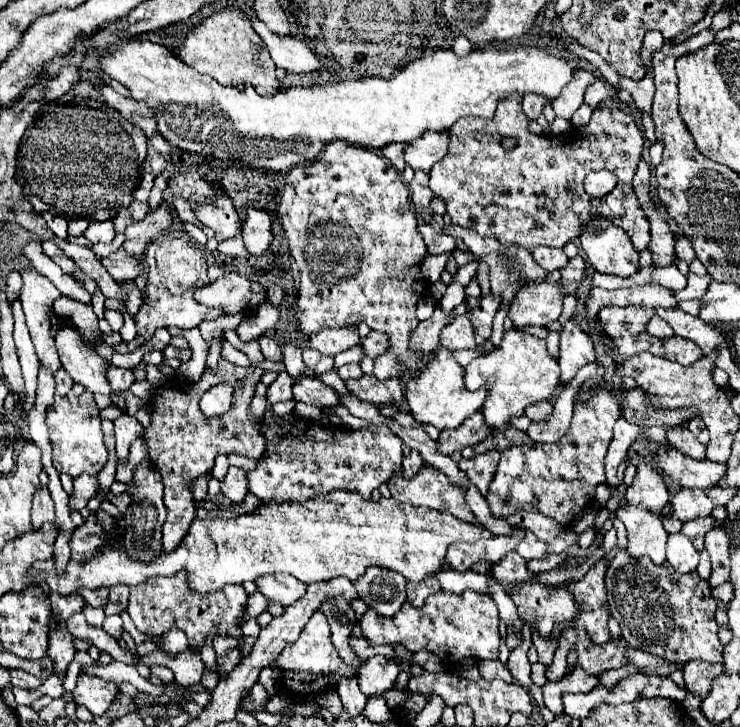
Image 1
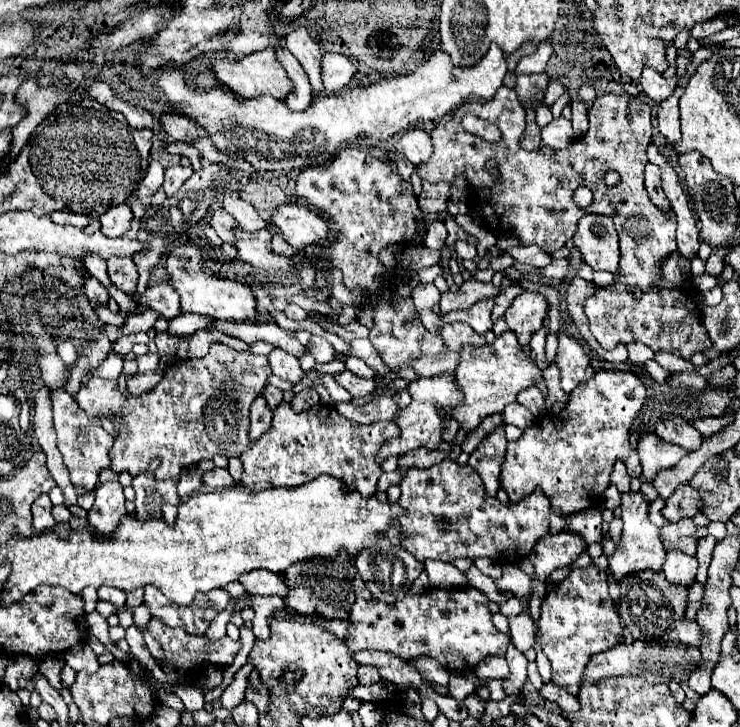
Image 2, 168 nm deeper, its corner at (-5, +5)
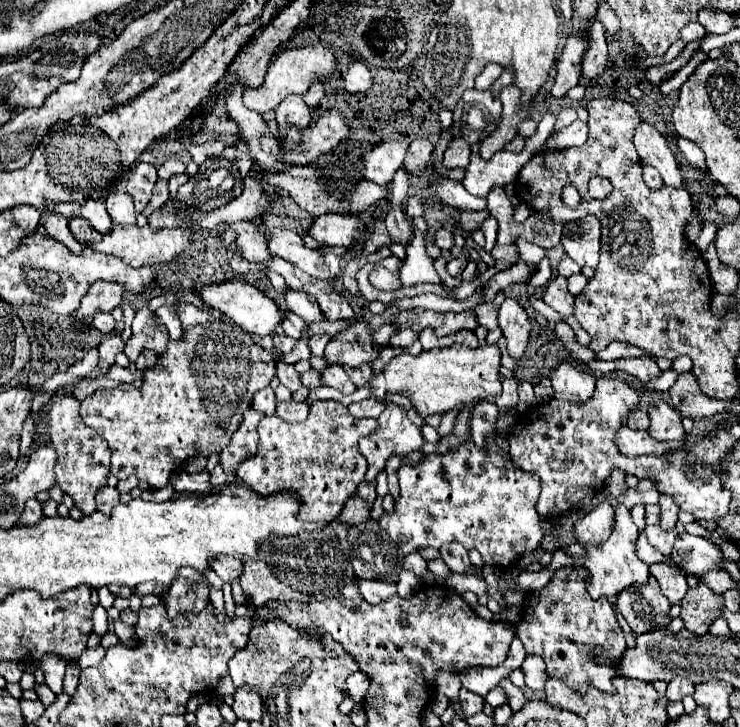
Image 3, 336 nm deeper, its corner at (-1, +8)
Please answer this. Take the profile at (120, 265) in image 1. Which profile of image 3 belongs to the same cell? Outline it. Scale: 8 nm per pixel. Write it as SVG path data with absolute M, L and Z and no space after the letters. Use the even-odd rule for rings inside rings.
M99 280L95 282L89 292L83 296L83 302L79 306L79 310L75 312L77 316L77 326L83 328L85 324L89 324L89 318L97 312L111 312L115 306L119 306L123 300L123 288L115 286L115 282L105 282Z

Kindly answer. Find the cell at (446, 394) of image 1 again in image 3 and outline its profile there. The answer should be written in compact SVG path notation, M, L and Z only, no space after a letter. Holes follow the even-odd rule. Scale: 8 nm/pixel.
M387 402L377 422L379 430L371 432L367 438L361 438L359 442L359 450L369 462L369 470L365 474L367 482L375 482L377 474L383 470L389 456L403 456L421 450L421 446L425 444L421 428L411 424L405 408L397 404Z

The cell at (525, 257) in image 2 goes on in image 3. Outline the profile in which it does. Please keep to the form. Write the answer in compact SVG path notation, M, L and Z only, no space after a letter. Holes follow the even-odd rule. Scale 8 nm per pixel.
M509 244L509 246L495 246L491 256L495 260L501 260L501 262L517 262L519 260L519 252L517 252L517 246L515 244Z

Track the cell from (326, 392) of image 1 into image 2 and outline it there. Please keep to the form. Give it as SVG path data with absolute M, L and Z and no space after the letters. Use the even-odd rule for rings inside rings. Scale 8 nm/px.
M305 389L305 391L297 393L297 395L293 397L293 401L291 401L291 405L293 405L295 411L305 411L305 409L309 409L311 405L317 405L317 403L319 403L319 395L317 395L315 389Z

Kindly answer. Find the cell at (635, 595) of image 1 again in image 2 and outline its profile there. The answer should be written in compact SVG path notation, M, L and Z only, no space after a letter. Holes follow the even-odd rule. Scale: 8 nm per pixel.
M641 571L631 573L621 583L621 619L623 625L633 633L635 639L643 641L681 641L685 645L699 647L703 639L703 631L695 621L685 619L685 607L687 607L687 589L671 585L665 581L663 573L653 571ZM671 623L671 625L661 625Z

